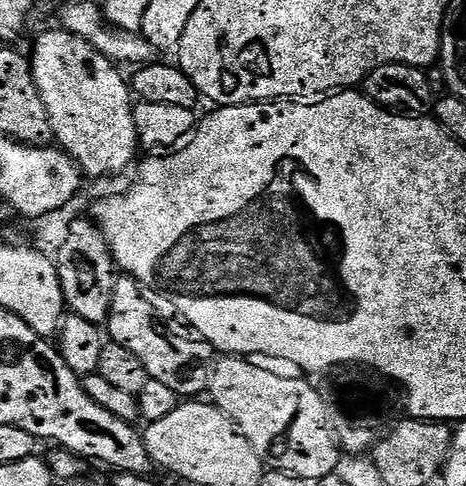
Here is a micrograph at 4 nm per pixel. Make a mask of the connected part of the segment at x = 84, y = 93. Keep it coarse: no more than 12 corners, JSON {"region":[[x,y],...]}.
{"region":[[83,38],[33,44],[56,143],[86,177],[138,155],[122,69]]}

